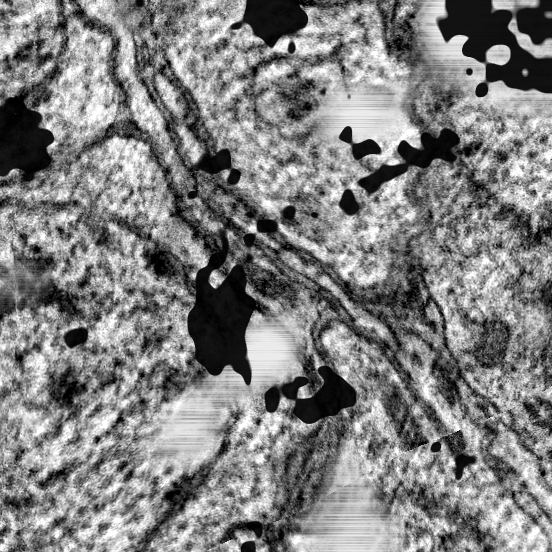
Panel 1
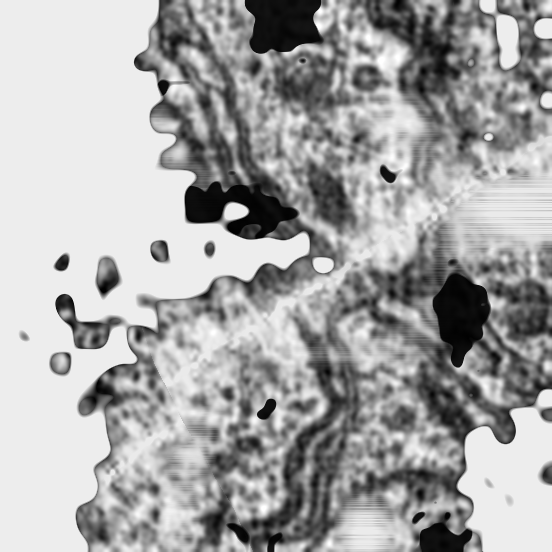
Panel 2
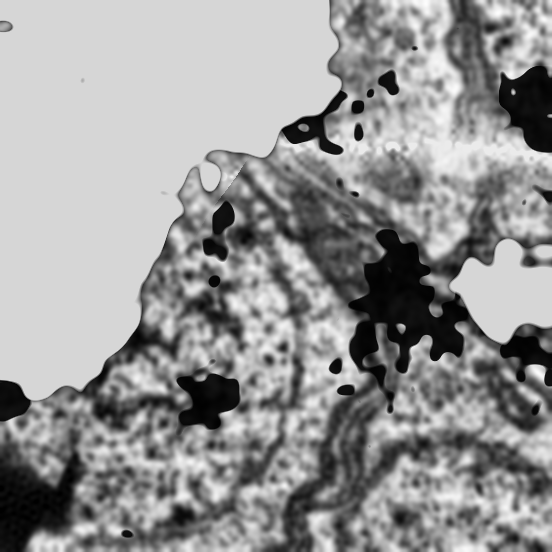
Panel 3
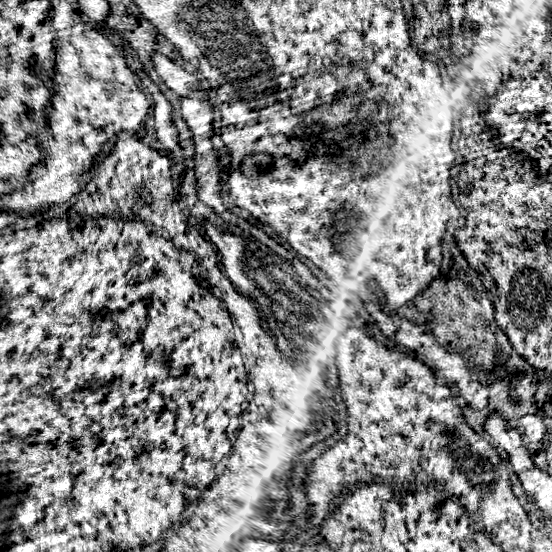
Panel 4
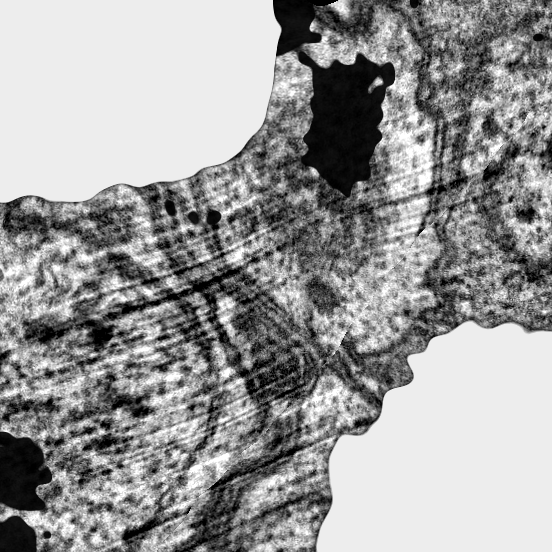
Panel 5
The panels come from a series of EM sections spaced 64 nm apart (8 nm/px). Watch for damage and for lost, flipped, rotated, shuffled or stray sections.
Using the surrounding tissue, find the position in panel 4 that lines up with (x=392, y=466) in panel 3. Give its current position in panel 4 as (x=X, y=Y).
(x=356, y=510)

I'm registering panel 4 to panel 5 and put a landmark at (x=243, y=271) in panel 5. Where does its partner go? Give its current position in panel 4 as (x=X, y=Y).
(x=248, y=214)

